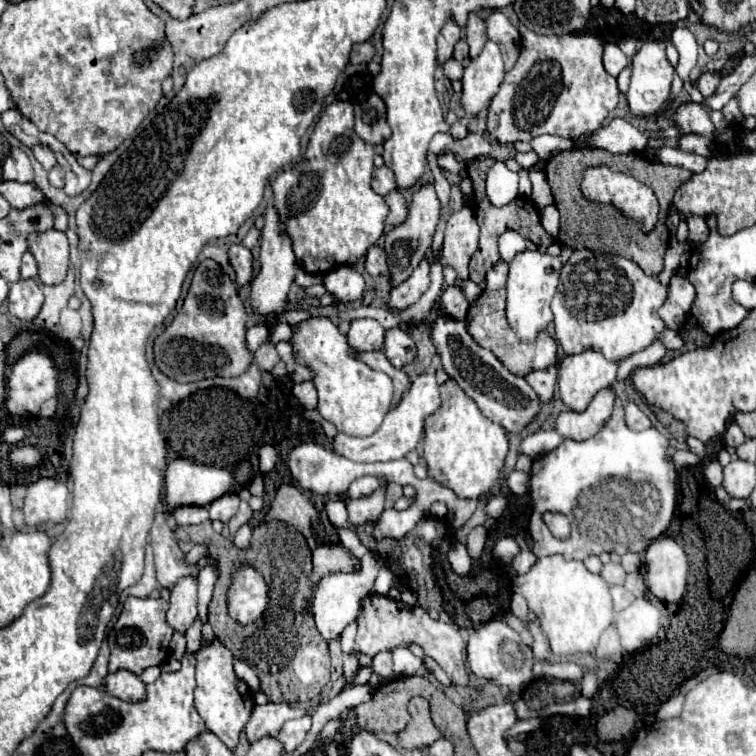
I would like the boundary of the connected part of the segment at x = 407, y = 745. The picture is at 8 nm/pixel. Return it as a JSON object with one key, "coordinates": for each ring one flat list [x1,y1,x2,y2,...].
{"coordinates":[[412,697,408,703,408,713,412,719,406,729,398,733,398,745,402,749,424,749,442,737,430,719,428,701,424,697]]}

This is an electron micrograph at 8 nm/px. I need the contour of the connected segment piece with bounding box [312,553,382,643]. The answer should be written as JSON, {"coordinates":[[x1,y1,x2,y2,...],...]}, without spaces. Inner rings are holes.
{"coordinates":[[366,553,364,555,364,567,360,573,332,573,332,575,326,575,318,583,314,603,312,603,312,615,314,615,316,627,318,627,318,631,326,643,340,639,344,627,350,625,354,619,358,619,358,615,360,615,360,603,358,601,370,593,370,587,374,585,374,579,376,579,380,567,382,567,380,557,376,553]]}

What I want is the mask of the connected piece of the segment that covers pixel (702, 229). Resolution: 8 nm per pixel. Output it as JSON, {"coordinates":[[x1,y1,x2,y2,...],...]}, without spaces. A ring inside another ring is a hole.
{"coordinates":[[688,215,686,217,686,223,688,223,688,229,690,229,690,237,688,241,692,245,700,245,708,239,708,227,706,227,706,221,704,217,698,217,698,215]]}

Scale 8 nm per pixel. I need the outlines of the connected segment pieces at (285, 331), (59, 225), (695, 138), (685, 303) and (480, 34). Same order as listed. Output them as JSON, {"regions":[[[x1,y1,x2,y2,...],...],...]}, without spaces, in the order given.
{"regions":[[[280,323,280,325,274,327,274,331,272,331,272,335,270,335,270,341,276,345,276,343,280,343,280,341,288,341,290,335,292,335,292,327]],[[50,203,50,209,52,209,52,215,54,215,54,227,58,231,66,231,66,227,68,227,68,213,62,207,54,205,54,203]],[[684,135,680,137,680,143,678,143,678,149,682,151,692,151,692,153,698,153,706,159,712,157,712,151,710,151,710,139,702,137,702,135]],[[676,269,672,273,670,285,668,285,668,299,660,307,660,319,664,321,664,325,668,329,680,329,680,315,682,315,682,323,684,323,686,317,690,315,692,303,696,299,694,285,680,273,682,273,682,269]],[[470,13,468,25,466,25,466,41,470,45,470,57,478,57,484,43,486,43,486,27,484,23,476,17,476,13]]]}

